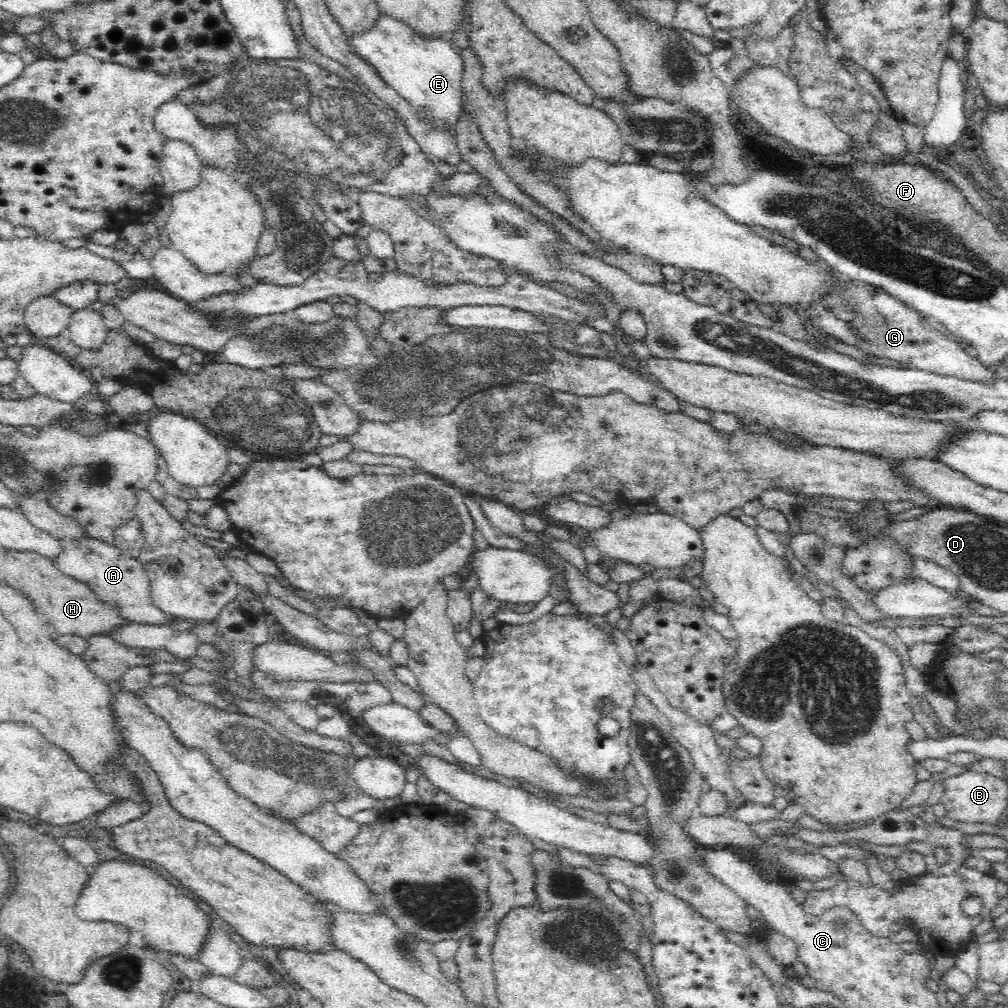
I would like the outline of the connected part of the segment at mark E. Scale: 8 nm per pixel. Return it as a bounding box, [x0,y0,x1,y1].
[345,13,464,125]

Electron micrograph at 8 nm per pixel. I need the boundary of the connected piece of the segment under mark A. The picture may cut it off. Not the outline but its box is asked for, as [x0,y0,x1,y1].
[51,535,171,625]

